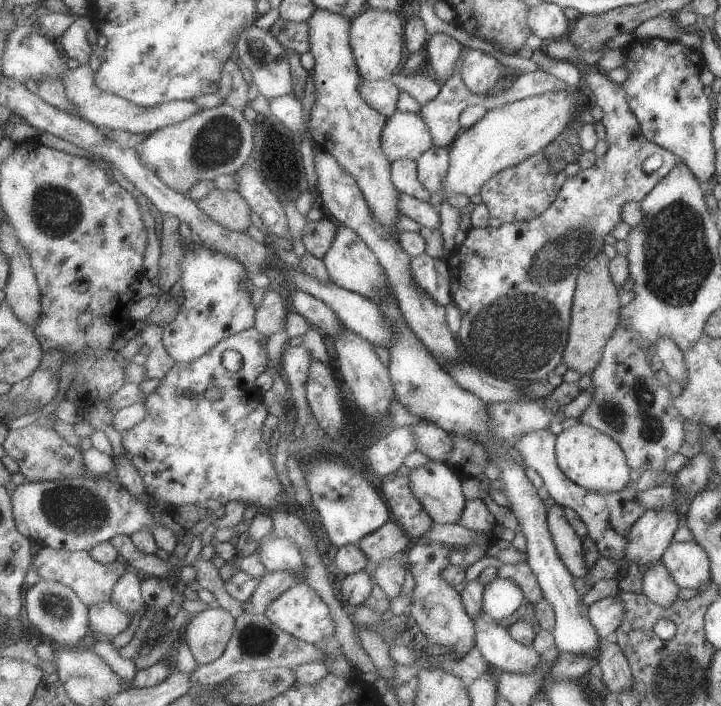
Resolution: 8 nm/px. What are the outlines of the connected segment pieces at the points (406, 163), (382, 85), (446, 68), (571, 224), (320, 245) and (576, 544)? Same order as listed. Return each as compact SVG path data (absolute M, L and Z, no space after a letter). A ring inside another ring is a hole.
M396 159L393 162L393 180L402 193L431 203L433 194L420 179L419 163L416 160Z
M388 79L377 82L366 80L363 88L364 99L389 120L399 112L402 94L403 91L393 81Z
M440 33L431 36L426 48L430 56L430 71L442 84L448 83L454 77L458 62L462 60L464 48L464 44L460 44L456 38L448 34Z
M606 72L583 76L584 91L590 95L591 104L597 104L604 111L601 122L606 127L609 148L606 154L597 158L594 166L580 170L574 177L568 177L561 187L559 198L536 219L505 223L500 229L474 228L463 246L456 245L447 262L454 278L455 302L461 309L463 326L458 338L472 355L475 362L484 366L498 378L519 383L538 383L562 362L564 348L570 340L571 309L580 268L593 260L601 251L600 240L609 234L621 220L621 211L629 201L640 203L681 161L668 150L657 146L644 137L640 124L629 108L624 90L607 78ZM658 154L664 162L652 174L644 172L644 162Z
M324 218L318 222L310 221L303 233L307 251L317 258L325 259L334 245L339 228L340 224L334 218Z
M557 503L552 508L548 508L547 524L548 529L551 530L551 536L558 546L563 564L576 578L586 578L589 570L584 556L582 539L567 522L563 508Z

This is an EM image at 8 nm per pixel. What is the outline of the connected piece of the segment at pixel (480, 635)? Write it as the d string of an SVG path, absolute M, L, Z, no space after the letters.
M486 614L472 620L476 624L476 647L490 665L512 673L532 673L539 666L540 652L515 640L503 623L496 624Z

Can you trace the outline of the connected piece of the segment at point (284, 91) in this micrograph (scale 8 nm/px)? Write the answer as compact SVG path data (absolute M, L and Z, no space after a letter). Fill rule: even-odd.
M250 26L240 40L236 57L239 57L252 71L253 85L267 100L272 101L295 92L295 76L290 50L273 34L272 30Z

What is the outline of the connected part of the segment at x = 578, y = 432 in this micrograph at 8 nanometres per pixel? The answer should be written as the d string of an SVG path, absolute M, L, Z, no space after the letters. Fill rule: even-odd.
M579 423L556 435L557 464L564 475L584 489L600 493L618 493L631 482L631 469L624 450L599 429Z

